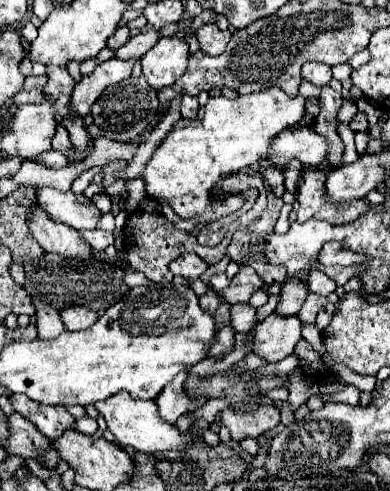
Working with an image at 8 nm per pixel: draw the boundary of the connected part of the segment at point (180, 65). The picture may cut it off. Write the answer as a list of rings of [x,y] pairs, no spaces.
[[[161,38],[143,58],[141,68],[153,90],[169,88],[185,74],[189,62],[189,46],[183,38]]]

